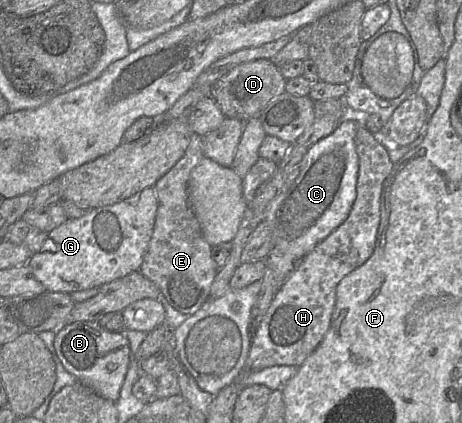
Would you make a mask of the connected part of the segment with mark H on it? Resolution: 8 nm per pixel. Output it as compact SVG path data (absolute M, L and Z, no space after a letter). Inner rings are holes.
M364 117L360 118L362 123L359 125L355 137L356 151L359 157L357 195L349 216L337 229L298 262L294 271L276 291L266 313L257 326L253 328L253 338L245 372L259 371L275 365L299 367L317 348L330 326L338 284L347 274L365 263L374 252L380 225L381 194L395 164L390 159L385 141L369 131L363 123Z

